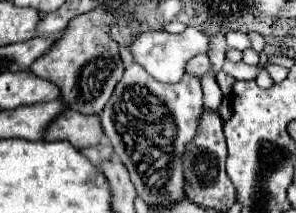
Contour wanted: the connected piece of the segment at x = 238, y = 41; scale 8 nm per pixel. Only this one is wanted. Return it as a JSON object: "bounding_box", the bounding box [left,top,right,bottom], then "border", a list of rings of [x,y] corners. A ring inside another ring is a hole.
{"bounding_box":[225,32,251,50],"border":[[[229,32],[225,38],[227,38],[227,46],[229,48],[245,50],[245,48],[251,46],[251,38],[247,34],[243,34],[243,32]]]}

